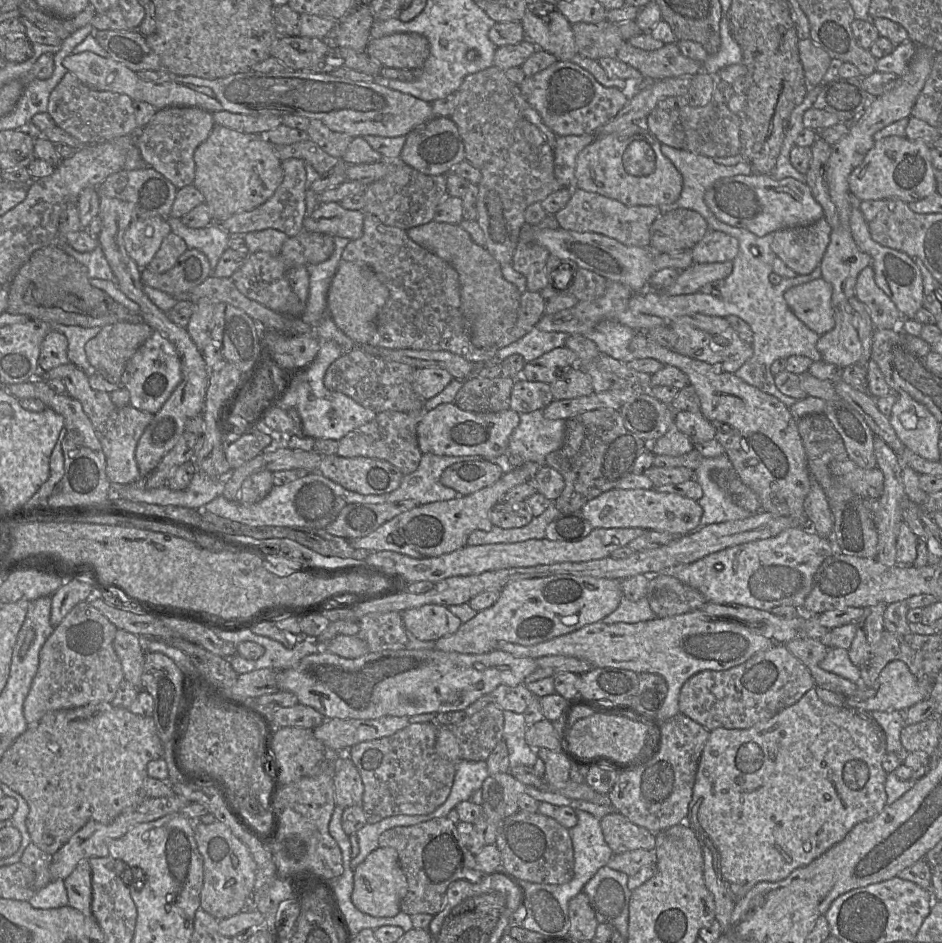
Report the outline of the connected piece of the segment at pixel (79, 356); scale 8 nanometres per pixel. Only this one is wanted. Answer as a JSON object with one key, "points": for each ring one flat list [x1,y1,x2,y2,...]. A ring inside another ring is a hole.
{"points":[[68,325,52,326,53,330,62,333,67,338,67,355,70,363,76,365,86,373,90,373,92,369,85,353,85,344,100,332,101,327,85,328]]}

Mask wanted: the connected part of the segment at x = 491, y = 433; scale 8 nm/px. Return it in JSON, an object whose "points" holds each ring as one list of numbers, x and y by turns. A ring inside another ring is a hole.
{"points":[[453,403,440,404,424,413,417,425,418,446,423,454,440,456,480,455,486,460,507,456,512,432,520,422,519,413,505,410,498,413,474,413,464,411]]}

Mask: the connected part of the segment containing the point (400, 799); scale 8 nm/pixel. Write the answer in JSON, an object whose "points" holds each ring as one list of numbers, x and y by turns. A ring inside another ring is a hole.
{"points":[[436,722,413,724,391,736,361,742,349,748,347,755,357,768,364,786,362,807,367,823,375,824,398,815,426,815,434,812,448,798,456,774,456,764,442,758,435,749]]}

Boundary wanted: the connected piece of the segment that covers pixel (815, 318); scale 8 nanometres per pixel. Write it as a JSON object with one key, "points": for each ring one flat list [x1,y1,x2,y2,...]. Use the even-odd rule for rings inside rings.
{"points":[[817,278,789,288,784,299,795,316,821,336,835,325,832,295,832,285]]}

